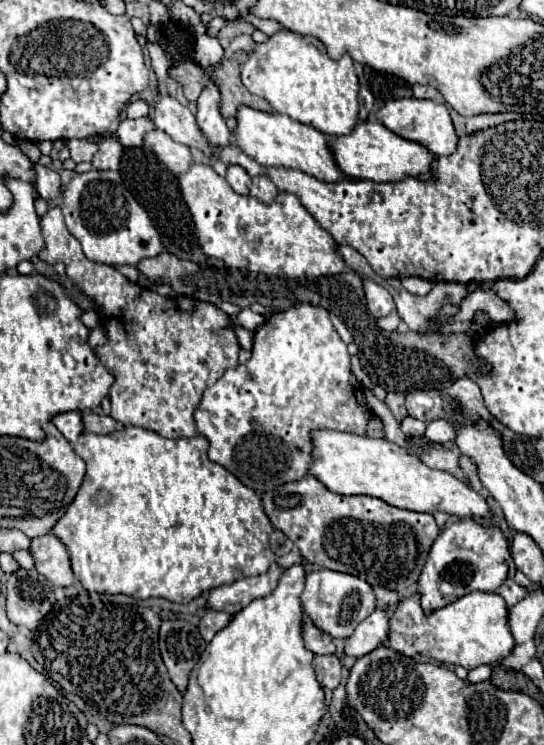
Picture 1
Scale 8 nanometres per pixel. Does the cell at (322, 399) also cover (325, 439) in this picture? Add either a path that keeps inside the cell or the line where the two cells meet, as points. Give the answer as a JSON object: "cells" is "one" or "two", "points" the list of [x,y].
{"cells":"two","points":[[309,473],[310,468],[313,464],[313,444],[311,435],[315,431],[337,430],[340,432],[358,434],[358,436],[367,436]]}

